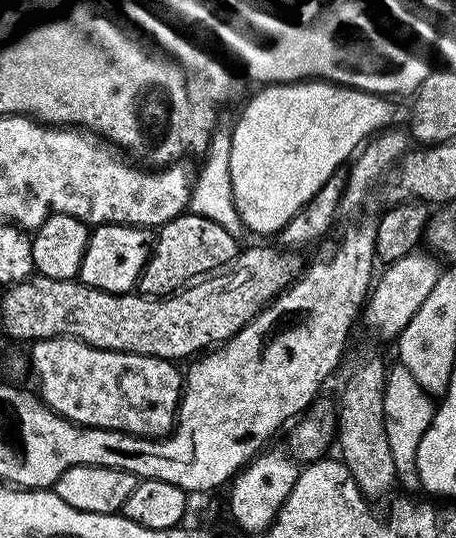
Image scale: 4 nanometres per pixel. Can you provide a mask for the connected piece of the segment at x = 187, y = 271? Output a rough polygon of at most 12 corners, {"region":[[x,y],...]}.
{"region":[[183,212],[157,231],[137,293],[164,298],[230,265],[239,239]]}

